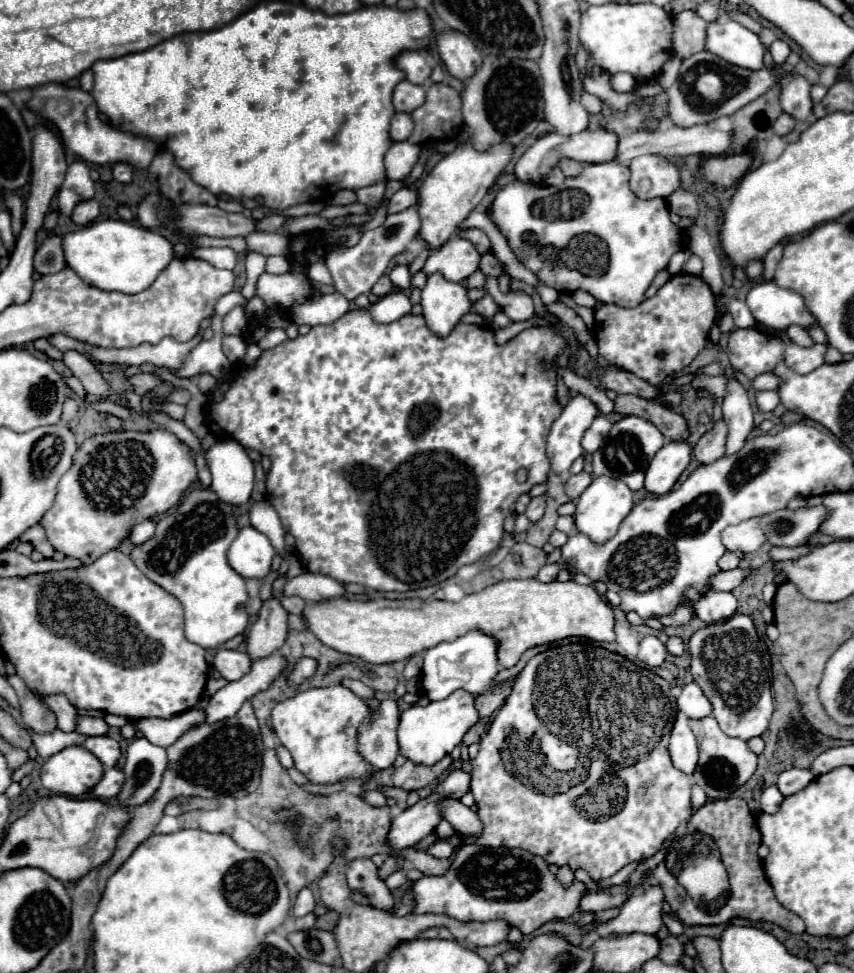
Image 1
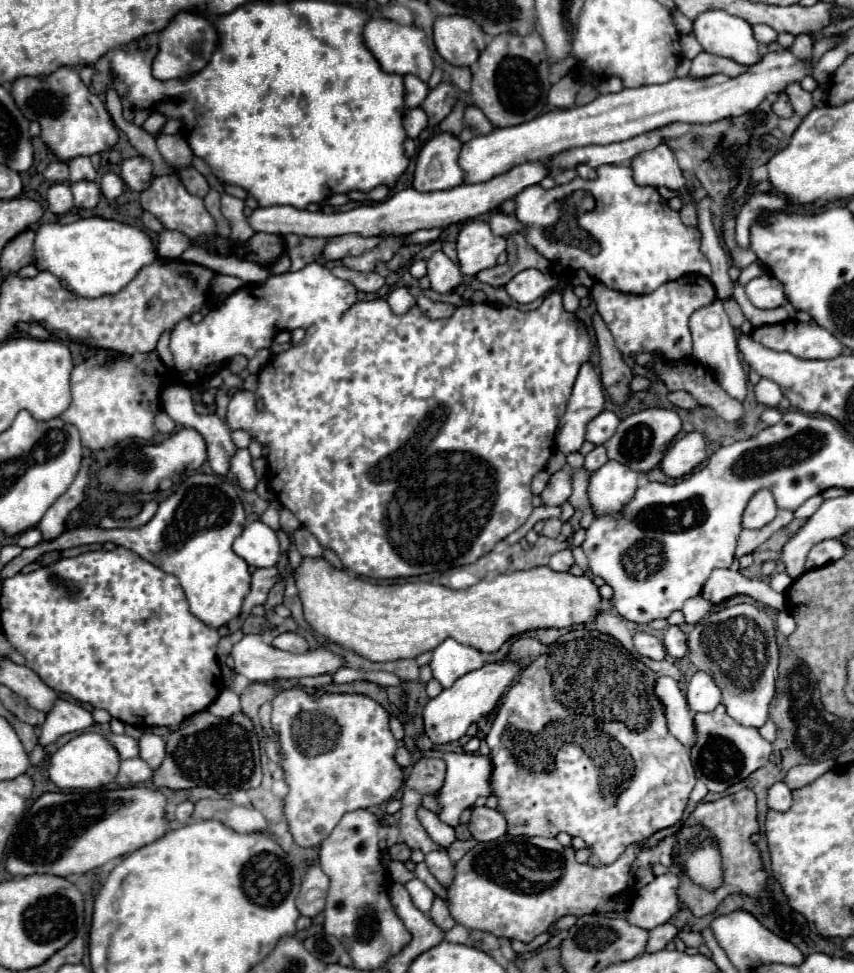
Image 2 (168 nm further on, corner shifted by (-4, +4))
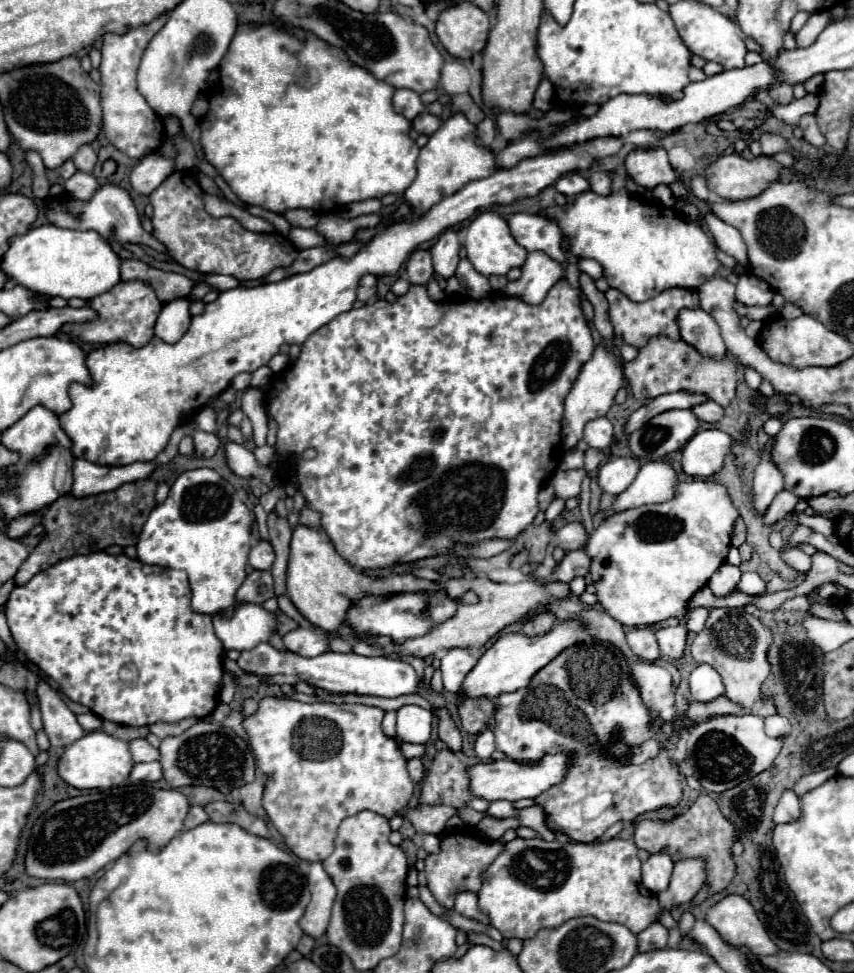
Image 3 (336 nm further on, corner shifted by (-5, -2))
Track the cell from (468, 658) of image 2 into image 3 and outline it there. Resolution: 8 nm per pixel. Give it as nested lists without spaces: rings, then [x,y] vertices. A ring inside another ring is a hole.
[[[447,649],[441,657],[441,673],[443,673],[443,687],[451,693],[461,689],[463,679],[475,667],[477,659],[471,657],[465,649]]]

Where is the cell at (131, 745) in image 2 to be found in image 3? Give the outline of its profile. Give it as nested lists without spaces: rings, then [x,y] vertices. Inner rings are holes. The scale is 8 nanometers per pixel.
[[[135,739],[129,743],[129,749],[133,753],[133,761],[155,761],[159,759],[159,749],[155,749],[153,745],[147,743],[147,739]]]

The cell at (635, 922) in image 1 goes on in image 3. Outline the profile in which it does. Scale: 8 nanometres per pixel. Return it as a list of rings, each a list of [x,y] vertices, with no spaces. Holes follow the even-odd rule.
[[[681,859],[675,863],[669,889],[659,897],[661,907],[669,909],[675,903],[685,903],[695,897],[695,893],[705,883],[705,859]]]

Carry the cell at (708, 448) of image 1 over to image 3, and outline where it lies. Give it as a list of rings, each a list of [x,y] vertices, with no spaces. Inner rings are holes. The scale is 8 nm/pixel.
[[[667,335],[651,337],[641,349],[637,359],[625,363],[625,377],[629,391],[637,401],[655,399],[663,393],[697,391],[709,395],[721,407],[727,407],[735,397],[735,363],[729,355],[725,359],[709,359],[685,341],[673,341]]]

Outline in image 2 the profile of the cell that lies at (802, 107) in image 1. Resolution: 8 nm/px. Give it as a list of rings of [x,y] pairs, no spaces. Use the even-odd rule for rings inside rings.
[[[798,35],[794,45],[790,47],[792,55],[802,61],[812,61],[812,39],[810,35]]]

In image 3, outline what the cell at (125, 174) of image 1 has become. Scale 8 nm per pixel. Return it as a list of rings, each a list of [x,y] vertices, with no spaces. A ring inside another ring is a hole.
[[[151,153],[139,161],[131,171],[131,185],[141,195],[151,195],[171,173],[175,171],[175,161],[159,153]]]

